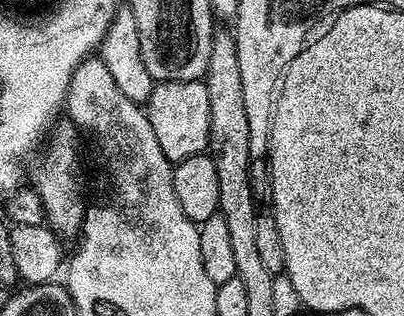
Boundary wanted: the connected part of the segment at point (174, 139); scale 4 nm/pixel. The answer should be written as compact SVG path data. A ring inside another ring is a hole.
M206 81L198 82L155 82L151 87L151 95L145 103L147 119L153 124L153 133L157 136L157 144L161 144L161 152L172 164L185 160L189 156L197 156L207 150L209 140L209 92Z

